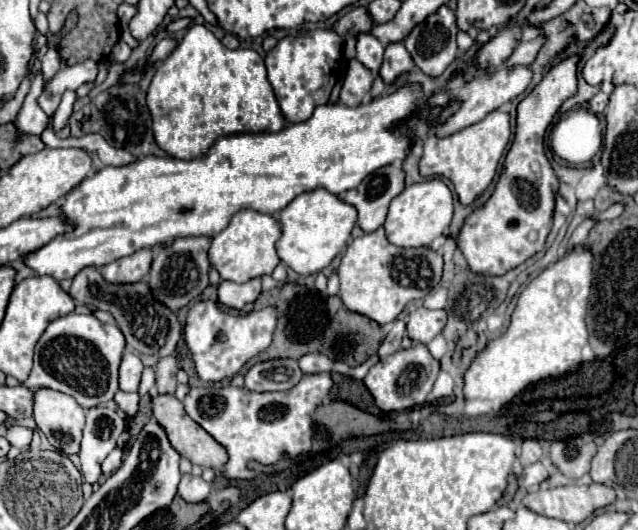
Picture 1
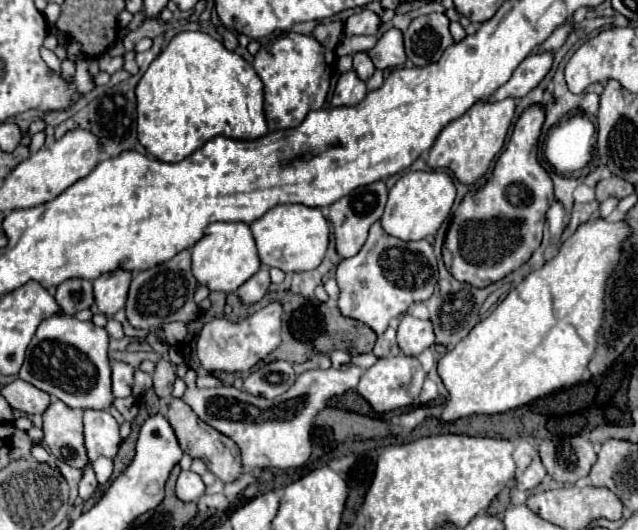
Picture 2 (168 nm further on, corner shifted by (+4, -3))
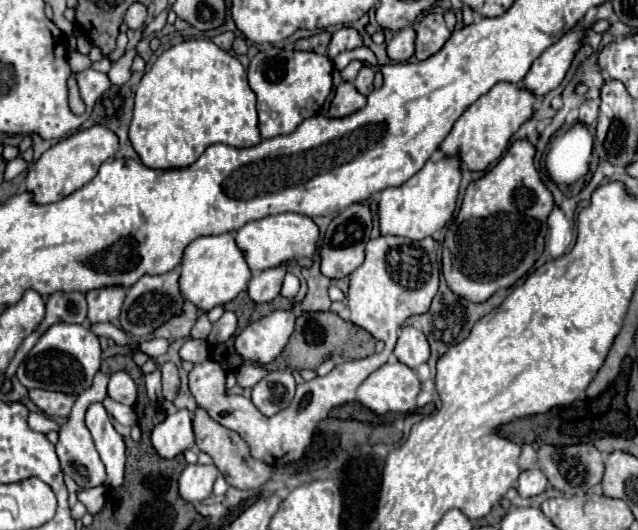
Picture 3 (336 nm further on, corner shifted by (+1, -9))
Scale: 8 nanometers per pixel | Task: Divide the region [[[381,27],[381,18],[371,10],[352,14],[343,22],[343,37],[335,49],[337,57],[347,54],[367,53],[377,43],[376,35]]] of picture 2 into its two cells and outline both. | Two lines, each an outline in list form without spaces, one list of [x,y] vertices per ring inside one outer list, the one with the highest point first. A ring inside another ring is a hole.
[[[362,10],[352,14],[343,22],[343,37],[355,35],[377,35],[381,27],[381,18],[371,10]]]
[[[355,35],[342,37],[335,49],[337,57],[346,56],[347,54],[358,54],[359,52],[367,53],[377,43],[376,35]]]

